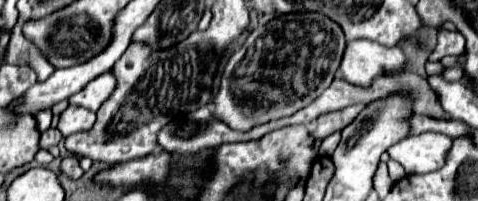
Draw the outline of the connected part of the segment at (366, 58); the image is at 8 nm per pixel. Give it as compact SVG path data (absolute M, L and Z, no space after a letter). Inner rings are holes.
M358 38L358 40L348 42L346 52L342 56L340 72L344 80L348 80L350 84L370 86L370 82L378 74L384 74L386 70L392 70L394 74L402 70L404 64L406 64L404 52L398 46L388 48L372 40Z

